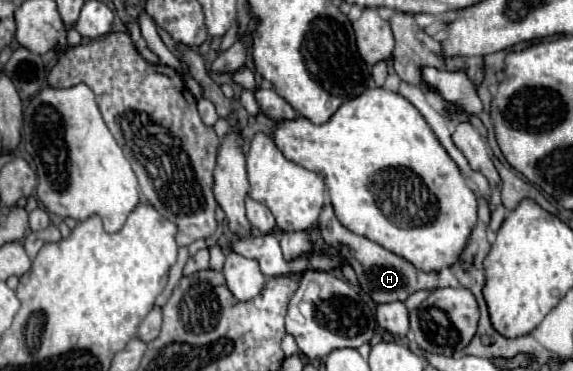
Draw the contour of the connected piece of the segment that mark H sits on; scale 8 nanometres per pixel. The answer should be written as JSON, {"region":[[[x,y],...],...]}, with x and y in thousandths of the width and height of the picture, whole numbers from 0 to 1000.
{"region":[[[569,555],[558,577],[558,625],[562,625],[562,642],[569,658],[583,663],[583,668],[593,668],[593,679],[607,695],[611,717],[618,722],[625,755],[628,755],[628,776],[632,787],[639,787],[653,814],[667,819],[667,814],[691,814],[691,809],[709,809],[712,792],[726,787],[726,782],[754,782],[764,771],[764,733],[736,733],[736,728],[726,728],[712,701],[691,690],[688,679],[667,668],[663,658],[635,642],[635,636],[625,636],[618,625],[611,625],[607,615],[600,615],[583,571],[579,571],[579,555]]]}

